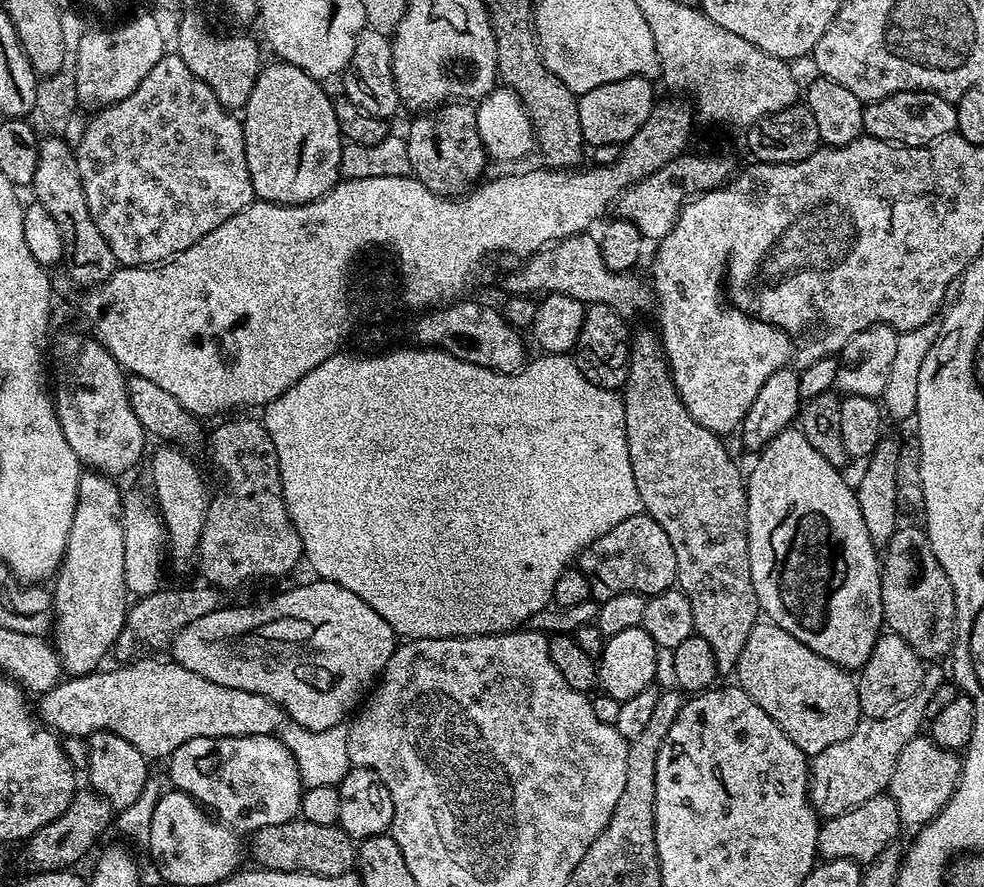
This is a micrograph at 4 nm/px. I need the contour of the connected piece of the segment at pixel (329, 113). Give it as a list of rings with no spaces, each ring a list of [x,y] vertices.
[[[275,62],[261,67],[254,90],[242,109],[246,166],[250,170],[252,191],[272,204],[305,204],[327,194],[341,179],[340,152],[342,137],[333,97],[324,93],[325,85],[306,70],[293,64]]]

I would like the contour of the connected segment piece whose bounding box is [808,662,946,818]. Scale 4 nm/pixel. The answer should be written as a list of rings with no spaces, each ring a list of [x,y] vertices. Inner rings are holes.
[[[932,662],[924,669],[920,688],[906,698],[883,720],[861,719],[860,725],[842,742],[826,746],[816,756],[811,757],[808,774],[808,799],[821,817],[837,816],[852,808],[862,806],[870,798],[881,795],[892,781],[898,754],[915,737],[921,735],[923,726],[929,719],[930,698],[946,683],[946,668],[943,663]]]

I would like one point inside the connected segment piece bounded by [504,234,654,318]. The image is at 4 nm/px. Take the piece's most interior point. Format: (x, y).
(574, 266)

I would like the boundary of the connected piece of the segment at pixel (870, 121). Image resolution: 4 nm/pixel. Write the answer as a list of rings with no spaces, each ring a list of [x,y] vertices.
[[[897,92],[895,96],[871,101],[865,107],[864,122],[871,135],[886,138],[889,144],[905,148],[922,148],[956,132],[956,105],[953,101],[942,98],[937,92]]]

